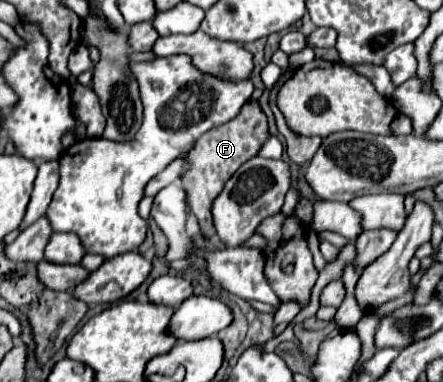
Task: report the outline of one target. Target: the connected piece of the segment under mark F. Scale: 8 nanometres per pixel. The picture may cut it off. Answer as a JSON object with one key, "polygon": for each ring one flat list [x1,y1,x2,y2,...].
{"polygon":[[251,99,251,101,247,101,243,105,239,115,231,123,225,123,223,127,211,129,211,131,207,131,207,135,201,135,199,141,195,143,195,147,187,153,189,169,185,169,185,173,181,175,181,183,183,183,185,191,187,191,189,209,197,215,205,237,213,237,215,235,213,217,211,217,211,205,215,201,215,195,221,193,223,185,231,179,231,175,245,161,249,161,251,157,255,157,259,153,259,149,263,147,263,143,267,139,269,139,267,117,261,111,259,103]]}

